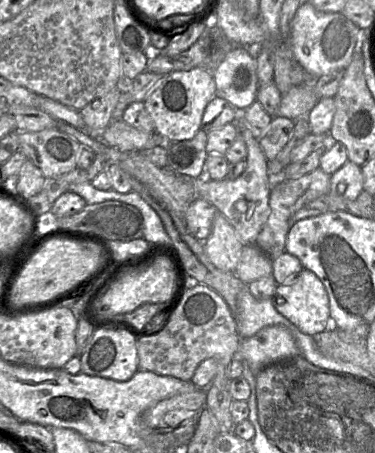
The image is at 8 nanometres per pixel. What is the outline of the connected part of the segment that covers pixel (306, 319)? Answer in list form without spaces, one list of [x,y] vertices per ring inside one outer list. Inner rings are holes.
[[[303,269],[300,273],[294,273],[291,274],[290,276],[288,276],[287,278],[292,278],[292,275],[299,275],[299,277],[292,283],[292,284],[280,284],[277,285],[276,287],[276,291],[274,293],[274,295],[272,296],[272,302],[273,305],[275,307],[275,309],[281,314],[283,315],[286,319],[288,319],[292,324],[294,324],[299,330],[300,332],[306,334],[306,335],[310,335],[310,336],[314,336],[318,333],[323,332],[326,329],[329,329],[329,316],[330,316],[330,312],[329,312],[329,299],[328,299],[328,295],[326,292],[326,289],[323,285],[323,283],[321,282],[321,280],[318,278],[318,276],[313,273],[312,271],[308,270],[308,269]]]

